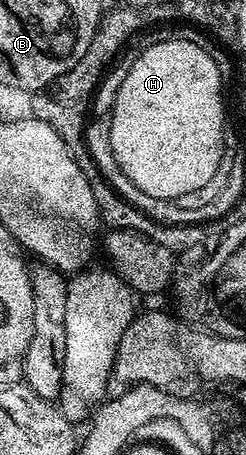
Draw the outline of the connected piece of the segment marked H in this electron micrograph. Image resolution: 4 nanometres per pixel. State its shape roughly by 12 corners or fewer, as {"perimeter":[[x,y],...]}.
{"perimeter":[[207,46],[128,63],[110,145],[150,197],[180,201],[224,155]]}

